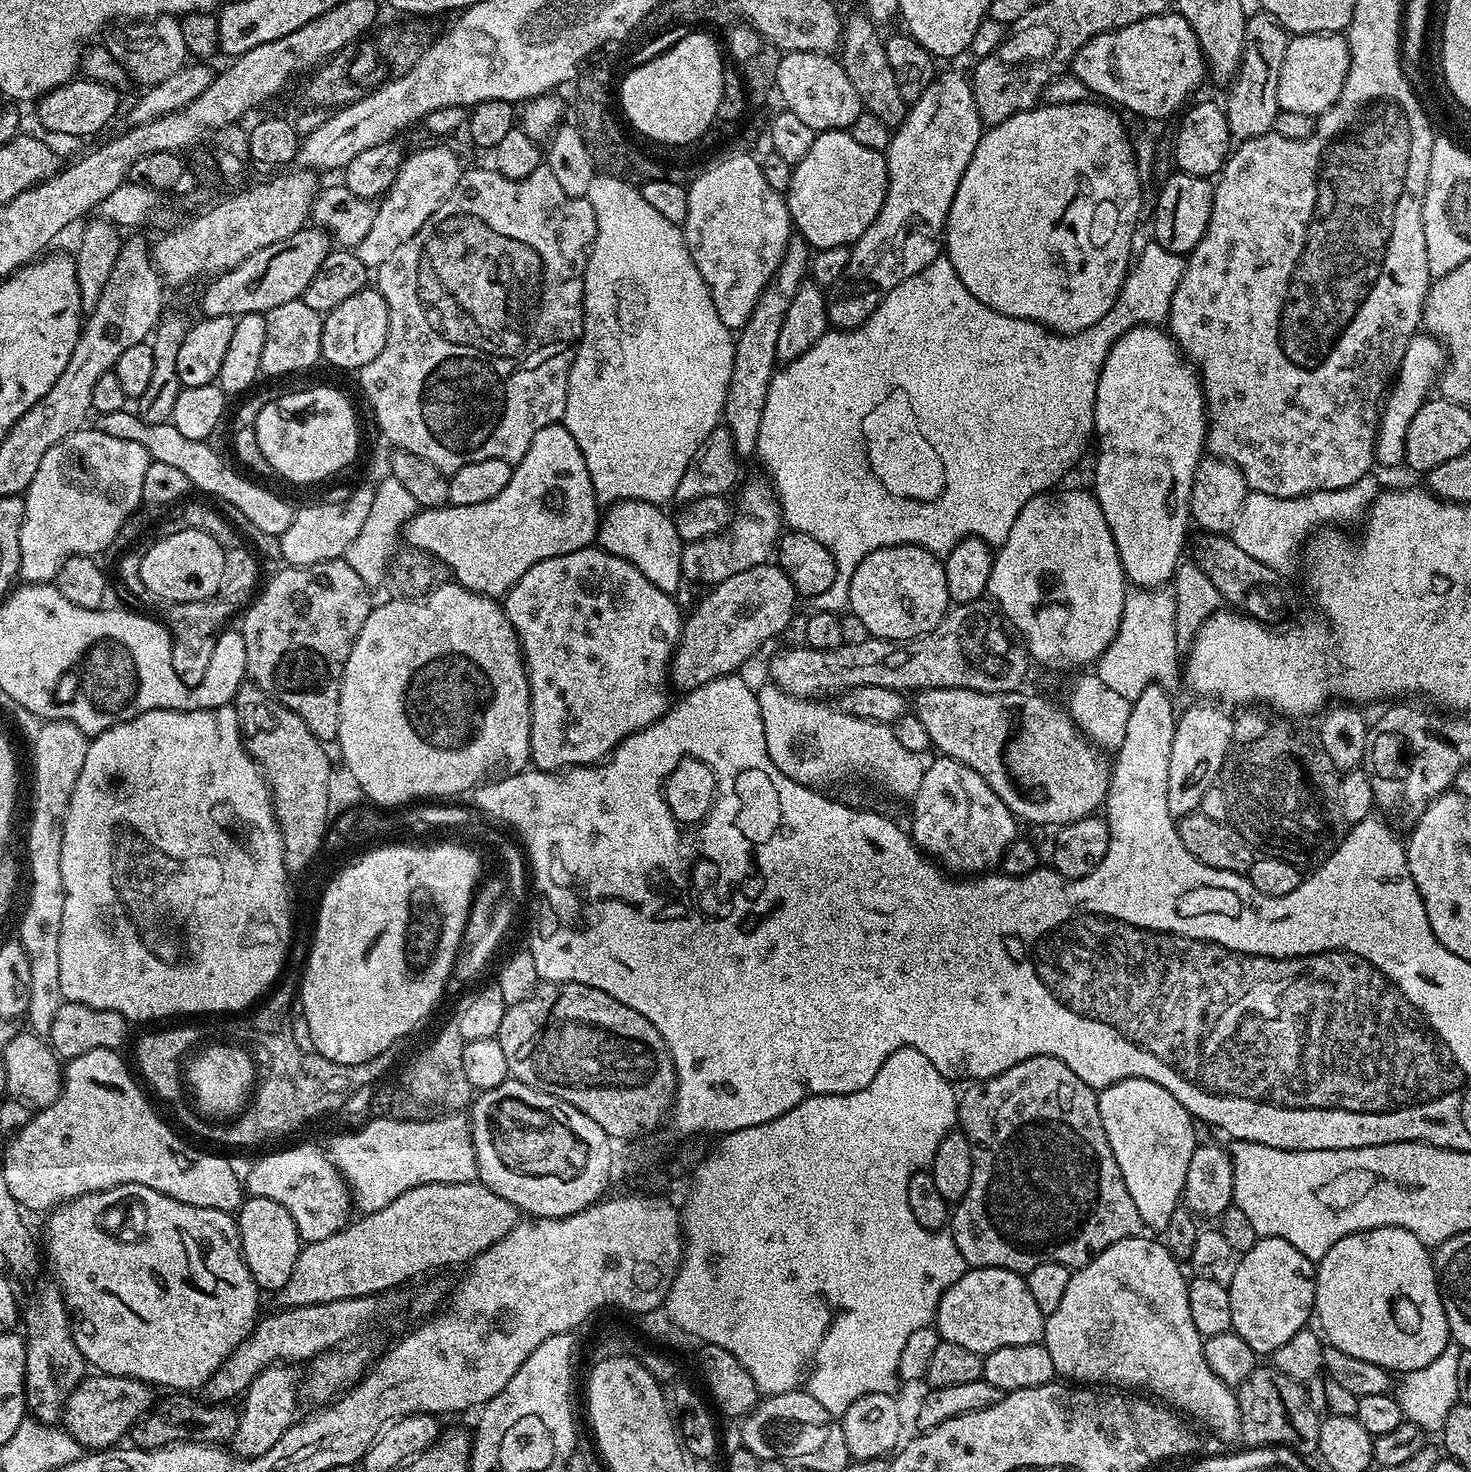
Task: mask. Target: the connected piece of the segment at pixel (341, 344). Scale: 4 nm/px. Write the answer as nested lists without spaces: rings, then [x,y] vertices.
[[[374,286],[358,290],[358,294],[346,298],[342,306],[334,306],[323,317],[322,350],[323,363],[333,364],[336,368],[352,368],[358,370],[366,366],[366,362],[374,362],[378,354],[382,354],[382,346],[386,346],[388,333],[388,307],[386,298]]]

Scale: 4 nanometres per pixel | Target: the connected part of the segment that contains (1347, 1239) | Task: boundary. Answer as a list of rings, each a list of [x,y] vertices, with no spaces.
[[[1371,1228],[1365,1232],[1352,1232],[1349,1236],[1344,1236],[1338,1242],[1334,1242],[1334,1246],[1330,1246],[1328,1253],[1316,1264],[1314,1316],[1317,1321],[1320,1319],[1319,1331],[1331,1347],[1343,1350],[1345,1354],[1354,1354],[1354,1358],[1374,1362],[1374,1366],[1382,1366],[1393,1374],[1403,1374],[1410,1370],[1418,1370],[1422,1366],[1430,1366],[1430,1362],[1434,1362],[1434,1358],[1438,1358],[1438,1354],[1442,1354],[1442,1350],[1446,1350],[1446,1346],[1450,1343],[1448,1319],[1446,1310],[1442,1306],[1440,1284],[1436,1280],[1433,1253],[1430,1251],[1429,1245],[1418,1242],[1418,1238],[1414,1238],[1414,1234],[1410,1234],[1410,1230],[1401,1228]]]

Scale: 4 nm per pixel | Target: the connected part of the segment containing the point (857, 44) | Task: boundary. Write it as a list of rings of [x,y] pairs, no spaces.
[[[863,11],[854,13],[849,20],[847,17],[842,24],[842,43],[838,49],[838,59],[846,70],[846,78],[850,78],[850,83],[858,94],[861,109],[874,114],[874,118],[882,118],[882,122],[889,126],[895,126],[906,118],[910,104],[902,98],[902,90],[898,90],[898,81],[894,78],[894,70],[890,70],[880,32],[881,29]]]

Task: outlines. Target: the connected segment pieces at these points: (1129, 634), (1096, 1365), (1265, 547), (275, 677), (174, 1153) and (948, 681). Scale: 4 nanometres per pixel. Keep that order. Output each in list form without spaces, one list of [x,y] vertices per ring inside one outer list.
[[[1168,586],[1133,587],[1125,594],[1121,625],[1118,626],[1116,637],[1096,660],[1094,673],[1115,693],[1134,702],[1148,684],[1164,678],[1160,676],[1172,676],[1175,672],[1177,675],[1176,648],[1178,649],[1175,591]]]
[[[1148,1234],[1122,1238],[1122,1242],[1114,1242],[1102,1254],[1098,1254],[1086,1266],[1073,1271],[1070,1282],[1066,1286],[1062,1302],[1054,1310],[1054,1314],[1046,1317],[1044,1322],[1044,1347],[1050,1350],[1050,1358],[1054,1362],[1054,1370],[1057,1377],[1063,1378],[1068,1382],[1079,1382],[1084,1386],[1111,1386],[1116,1390],[1143,1390],[1151,1394],[1157,1401],[1163,1402],[1167,1407],[1183,1414],[1185,1417],[1193,1416],[1200,1424],[1205,1424],[1214,1435],[1220,1440],[1236,1440],[1240,1434],[1240,1411],[1236,1401],[1236,1393],[1218,1374],[1210,1370],[1210,1366],[1204,1357],[1204,1341],[1194,1330],[1194,1322],[1190,1318],[1190,1298],[1188,1297],[1188,1280],[1182,1269],[1181,1261],[1166,1250],[1166,1246],[1159,1239],[1153,1238]]]
[[[1369,474],[1349,488],[1315,492],[1298,498],[1274,498],[1270,494],[1249,491],[1242,506],[1242,514],[1230,533],[1232,541],[1241,550],[1246,550],[1250,558],[1258,558],[1258,562],[1270,566],[1276,572],[1287,573],[1287,568],[1295,560],[1297,563],[1302,545],[1313,532],[1325,526],[1344,526],[1340,524],[1361,519],[1362,513],[1378,495],[1374,477]]]
[[[343,558],[297,568],[284,566],[281,569],[281,572],[269,578],[268,585],[266,580],[259,589],[258,595],[243,613],[244,625],[238,628],[246,638],[247,679],[282,702],[282,706],[294,710],[294,714],[298,714],[298,718],[310,726],[310,730],[321,742],[332,742],[338,734],[340,683],[344,677],[344,667],[362,626],[366,626],[366,618],[372,613],[373,589],[362,582],[358,574],[354,574],[354,570]]]
[[[99,1048],[98,1050],[86,1050],[78,1058],[67,1061],[64,1073],[64,1087],[60,1090],[60,1096],[49,1108],[39,1109],[33,1115],[31,1122],[22,1126],[22,1130],[11,1137],[8,1149],[4,1152],[4,1164],[2,1171],[6,1174],[6,1186],[10,1186],[10,1194],[17,1200],[21,1209],[32,1212],[51,1213],[52,1209],[59,1208],[61,1204],[67,1204],[69,1200],[85,1196],[91,1192],[104,1192],[107,1188],[116,1188],[120,1184],[141,1184],[150,1190],[158,1190],[158,1194],[166,1194],[166,1198],[174,1198],[174,1202],[182,1202],[186,1206],[198,1206],[210,1210],[222,1210],[235,1213],[246,1199],[246,1188],[242,1183],[242,1176],[236,1173],[237,1165],[231,1159],[224,1156],[215,1156],[212,1152],[203,1152],[192,1144],[187,1144],[158,1113],[152,1109],[150,1101],[144,1097],[145,1089],[132,1081],[132,1072],[128,1069],[126,1061],[120,1057],[121,1053],[114,1048]]]
[[[979,599],[973,604],[949,607],[934,630],[913,640],[869,638],[857,645],[839,644],[834,650],[814,650],[807,646],[788,648],[768,664],[771,683],[800,700],[814,701],[835,697],[858,686],[886,686],[903,693],[907,693],[908,688],[1017,691],[1030,665],[1028,649],[1008,637],[1009,629],[1003,623],[996,624],[998,616],[993,605],[984,603]]]

